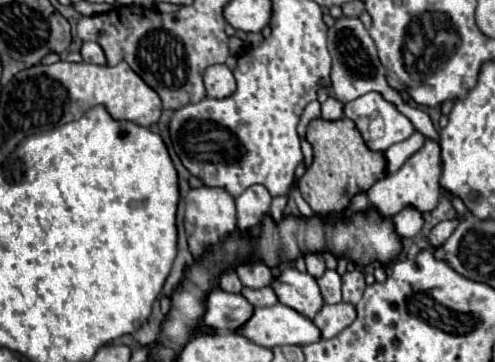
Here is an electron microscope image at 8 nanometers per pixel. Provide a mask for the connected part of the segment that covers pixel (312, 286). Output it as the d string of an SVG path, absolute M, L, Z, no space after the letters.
M286 267L278 279L272 281L278 301L292 307L300 315L314 319L322 309L324 299L316 279L310 273L300 273L296 267Z

